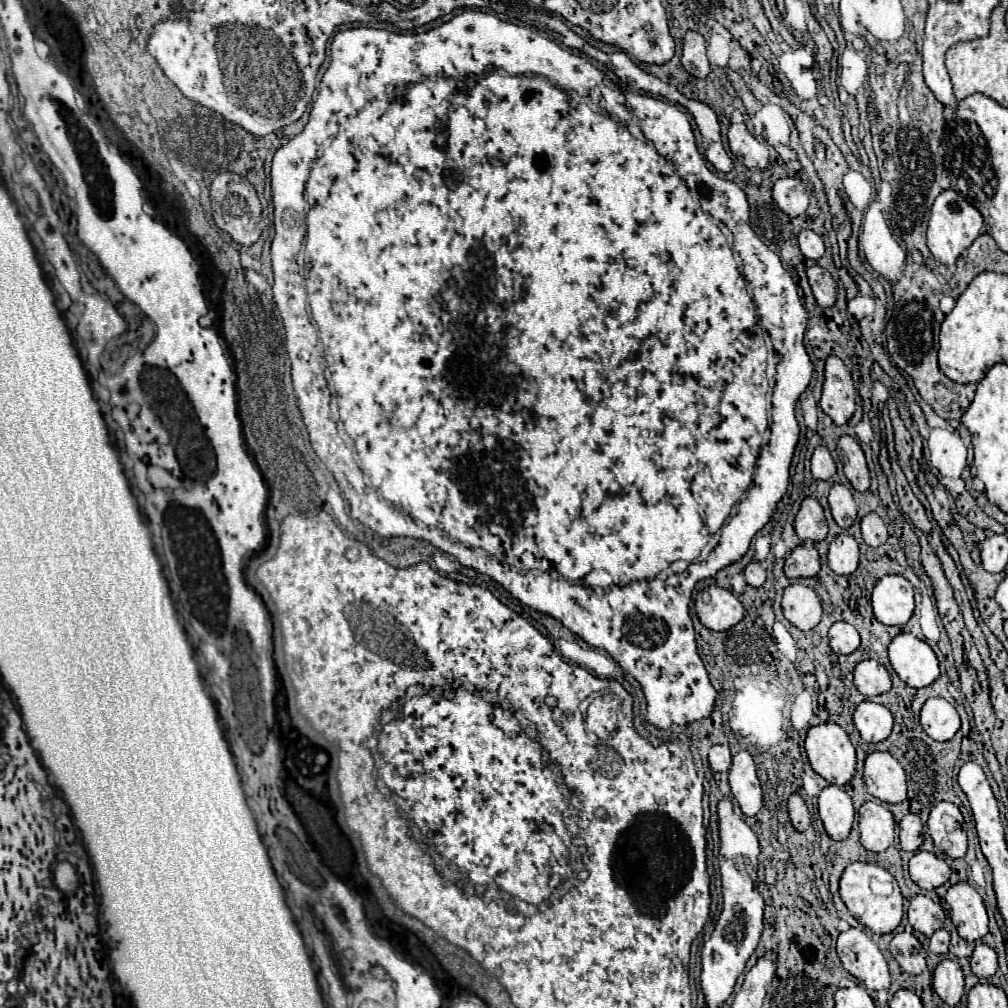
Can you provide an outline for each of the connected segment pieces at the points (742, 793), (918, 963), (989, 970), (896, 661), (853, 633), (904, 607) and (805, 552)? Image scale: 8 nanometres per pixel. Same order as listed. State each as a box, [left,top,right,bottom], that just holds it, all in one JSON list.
[[728,750,762,816],[890,932,926,974],[970,942,998,978],[888,634,940,688],[830,622,860,654],[872,576,914,626],[784,544,820,578]]

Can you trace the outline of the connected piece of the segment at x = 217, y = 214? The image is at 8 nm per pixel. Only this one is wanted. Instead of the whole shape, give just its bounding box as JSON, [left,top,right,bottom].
[210,172,262,246]

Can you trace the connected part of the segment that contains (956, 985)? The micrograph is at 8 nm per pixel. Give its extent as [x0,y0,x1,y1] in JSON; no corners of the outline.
[934,958,964,1006]

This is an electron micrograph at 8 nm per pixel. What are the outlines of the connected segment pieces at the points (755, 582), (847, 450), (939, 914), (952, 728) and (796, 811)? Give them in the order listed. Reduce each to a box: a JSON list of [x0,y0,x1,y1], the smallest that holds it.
[[744,562,766,588],[838,436,870,492],[908,894,946,936],[920,698,960,742],[788,792,810,832]]

